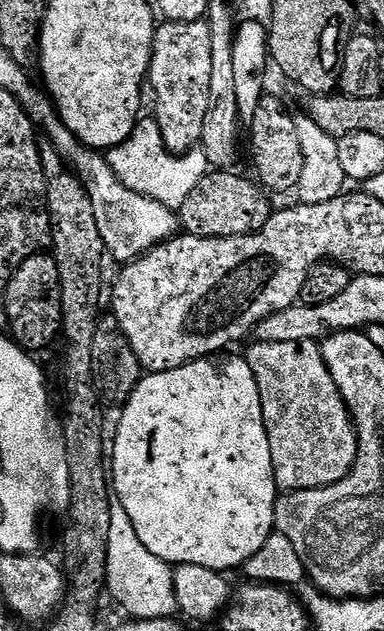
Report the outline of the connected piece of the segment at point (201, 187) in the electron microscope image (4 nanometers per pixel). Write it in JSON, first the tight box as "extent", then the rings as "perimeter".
{"extent":[177,170,273,238],"perimeter":[[[211,170],[193,186],[189,198],[177,209],[177,215],[182,231],[188,236],[204,236],[205,238],[233,238],[234,236],[248,236],[265,226],[269,222],[273,205],[270,204],[268,193],[254,179],[246,180],[238,176],[235,170]]]}

